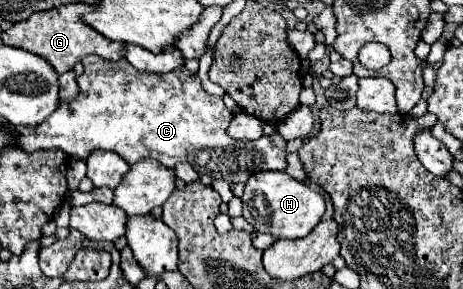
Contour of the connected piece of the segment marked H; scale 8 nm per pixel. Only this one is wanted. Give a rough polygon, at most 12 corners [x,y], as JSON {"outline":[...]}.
{"outline":[[286,171],[248,177],[242,217],[276,239],[306,237],[324,197]]}

